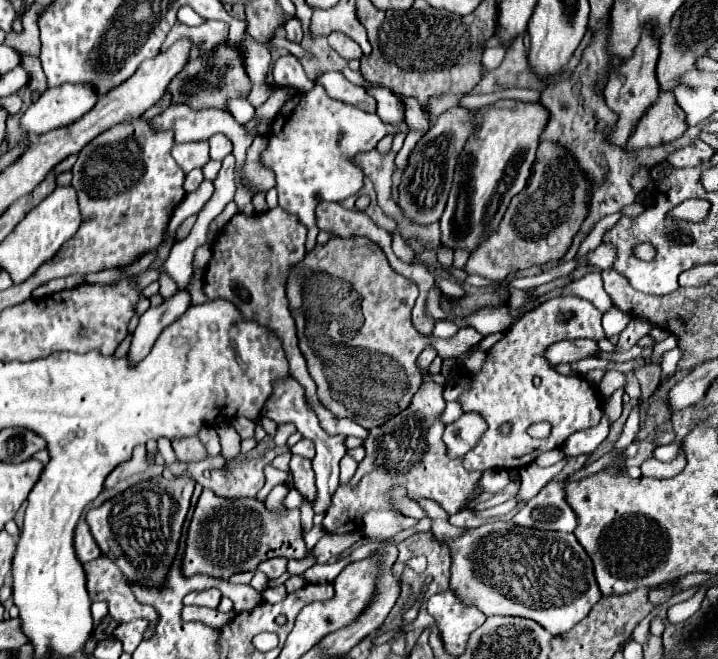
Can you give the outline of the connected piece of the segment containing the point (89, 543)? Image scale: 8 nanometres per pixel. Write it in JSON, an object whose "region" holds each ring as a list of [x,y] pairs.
{"region":[[[82,516],[78,526],[76,526],[76,534],[74,534],[74,550],[78,554],[78,560],[82,564],[90,562],[90,560],[96,560],[100,556],[100,548],[98,544],[94,542],[90,530],[88,530],[88,524],[86,524],[86,518]]]}

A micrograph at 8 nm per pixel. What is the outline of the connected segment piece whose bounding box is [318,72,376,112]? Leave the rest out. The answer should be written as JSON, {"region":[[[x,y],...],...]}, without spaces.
{"region":[[[326,72],[318,80],[332,98],[354,104],[354,106],[358,106],[358,108],[362,108],[366,112],[376,112],[374,96],[370,96],[364,88],[348,82],[342,72]]]}

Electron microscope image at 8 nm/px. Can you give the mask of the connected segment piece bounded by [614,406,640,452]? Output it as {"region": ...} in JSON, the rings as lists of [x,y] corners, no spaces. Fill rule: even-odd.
{"region":[[[632,406],[632,412],[630,412],[628,422],[626,422],[626,426],[624,426],[624,432],[622,432],[620,440],[616,442],[614,450],[616,450],[616,452],[624,450],[624,448],[630,444],[630,440],[634,440],[634,438],[636,438],[638,430],[640,430],[640,424],[638,424],[638,406]]]}

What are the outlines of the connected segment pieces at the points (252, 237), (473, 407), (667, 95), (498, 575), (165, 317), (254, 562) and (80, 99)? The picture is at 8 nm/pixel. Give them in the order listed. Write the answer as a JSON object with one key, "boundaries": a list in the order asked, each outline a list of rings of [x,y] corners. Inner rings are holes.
{"boundaries":[[[[280,206],[266,210],[262,214],[244,214],[236,212],[228,224],[216,234],[214,244],[212,244],[212,258],[208,262],[206,274],[204,274],[204,294],[210,300],[216,298],[226,298],[232,304],[236,304],[242,314],[250,320],[260,322],[262,326],[272,328],[278,338],[284,344],[288,362],[290,362],[290,374],[292,378],[306,390],[306,400],[310,408],[316,412],[320,426],[328,434],[342,434],[342,436],[358,436],[366,438],[368,430],[356,424],[354,420],[348,418],[336,418],[332,412],[326,412],[326,408],[318,402],[316,396],[316,382],[310,380],[306,360],[298,348],[298,338],[296,338],[296,324],[290,316],[288,310],[288,300],[286,300],[286,278],[290,266],[300,262],[306,252],[306,234],[308,228],[298,222],[296,216],[288,214]]],[[[560,296],[544,302],[542,306],[524,314],[522,320],[510,328],[500,342],[496,342],[490,350],[488,364],[472,376],[470,392],[460,396],[464,412],[478,412],[488,422],[488,430],[480,438],[480,444],[472,448],[464,456],[466,470],[488,470],[488,468],[522,468],[536,460],[538,454],[562,448],[570,434],[578,430],[592,428],[600,422],[602,410],[596,388],[580,376],[562,376],[558,374],[550,362],[544,360],[544,350],[560,340],[604,338],[602,330],[602,312],[584,298]],[[558,312],[570,312],[572,318],[568,322],[558,320]],[[534,376],[540,376],[540,386],[534,386]],[[542,420],[554,420],[552,434],[548,438],[536,440],[528,436],[528,428]],[[510,424],[510,432],[502,434],[500,428]]],[[[660,92],[656,104],[642,116],[634,134],[628,140],[628,150],[638,152],[640,148],[654,148],[680,138],[686,132],[684,112],[676,104],[672,92]]],[[[420,500],[418,504],[434,520],[434,536],[450,548],[450,588],[456,590],[464,604],[480,608],[486,616],[504,614],[536,620],[554,636],[568,632],[568,628],[584,620],[596,604],[598,584],[592,560],[574,534],[518,528],[512,520],[494,520],[478,528],[458,528],[448,522],[440,504],[432,500]]],[[[178,290],[174,296],[166,298],[160,306],[148,308],[140,316],[140,324],[134,330],[132,346],[130,346],[130,352],[128,352],[130,360],[132,362],[142,360],[150,352],[150,348],[156,342],[156,338],[160,336],[160,332],[168,324],[176,322],[186,312],[188,306],[190,306],[190,294],[186,290]]],[[[204,490],[198,506],[194,510],[186,552],[184,552],[184,574],[210,574],[214,578],[230,578],[236,572],[256,570],[256,566],[268,558],[294,558],[302,560],[308,556],[308,546],[302,538],[300,510],[270,512],[262,502],[254,498],[228,500],[214,496],[214,492]]],[[[64,84],[58,88],[48,88],[20,118],[20,128],[24,134],[44,134],[54,128],[72,124],[84,116],[98,102],[96,92],[90,86]]]]}

